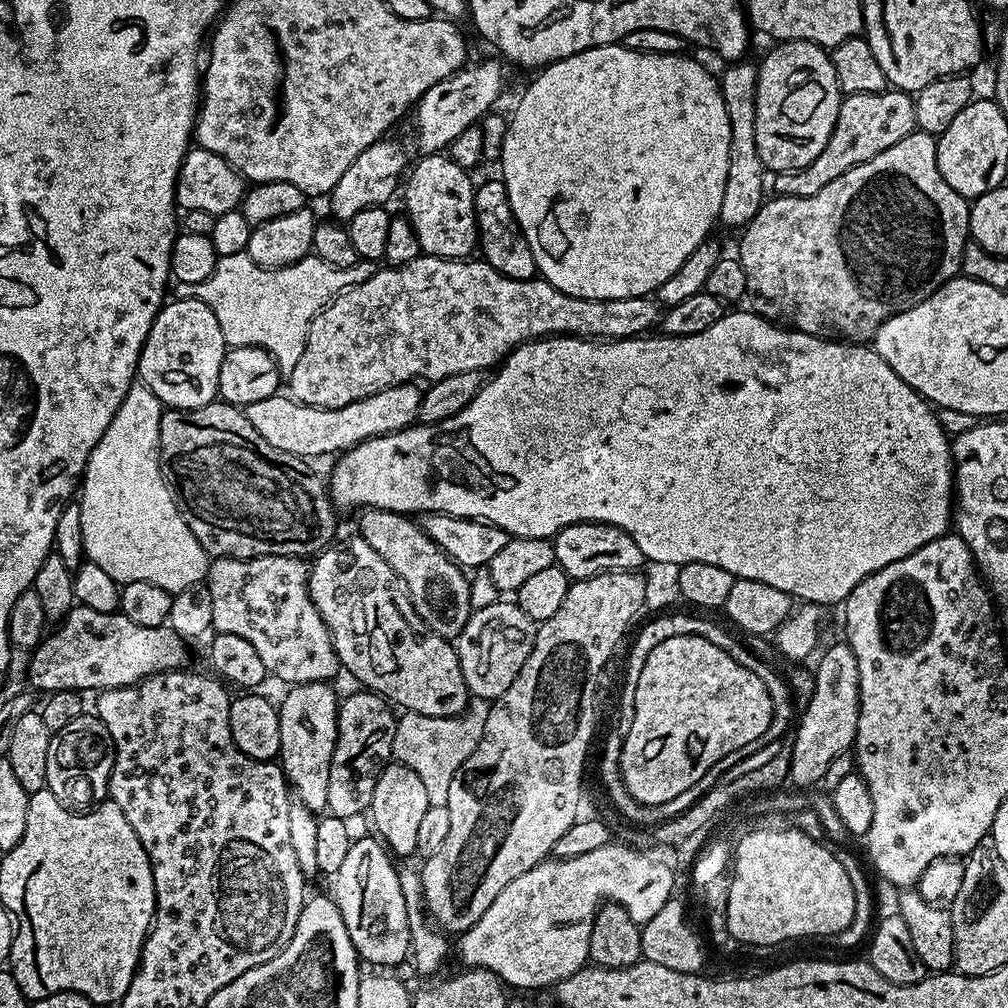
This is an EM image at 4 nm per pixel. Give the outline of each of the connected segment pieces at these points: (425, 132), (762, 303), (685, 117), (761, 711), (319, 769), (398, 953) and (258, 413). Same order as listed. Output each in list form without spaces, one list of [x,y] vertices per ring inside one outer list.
[[[499,59],[496,60],[484,60],[481,64],[469,63],[450,78],[430,86],[430,90],[422,94],[422,98],[414,105],[416,144],[421,148],[421,153],[443,153],[448,145],[454,142],[454,138],[462,134],[462,130],[483,121],[488,107],[499,98],[500,91],[504,88],[505,65]]]
[[[919,130],[911,132],[906,138],[902,138],[902,142],[894,142],[894,146],[890,146],[890,150],[882,150],[882,154],[870,158],[870,162],[862,162],[858,166],[846,170],[846,174],[842,174],[842,178],[834,178],[834,182],[830,182],[830,186],[822,186],[822,190],[818,190],[818,194],[809,196],[773,195],[771,198],[765,199],[758,214],[754,214],[751,222],[744,225],[739,233],[741,236],[738,259],[742,270],[746,270],[747,299],[752,300],[751,311],[762,317],[763,320],[771,320],[774,324],[787,326],[789,329],[805,332],[811,336],[821,336],[824,340],[864,344],[875,337],[878,326],[882,326],[882,322],[886,322],[894,314],[922,302],[931,292],[941,288],[946,281],[961,275],[962,254],[970,242],[968,230],[970,204],[965,197],[958,194],[958,190],[954,190],[950,186],[950,182],[946,182],[946,178],[942,178],[936,161],[936,141],[937,137],[931,136],[928,132]]]
[[[623,43],[603,44],[602,46],[594,46],[590,50],[582,50],[578,54],[574,54],[570,58],[562,58],[556,60],[537,71],[536,76],[528,84],[528,89],[520,96],[520,101],[516,104],[516,109],[512,112],[512,121],[508,124],[508,129],[504,132],[504,141],[500,144],[500,172],[504,185],[506,186],[506,194],[510,198],[510,210],[514,210],[514,218],[518,218],[518,226],[522,226],[522,234],[526,234],[526,242],[530,242],[530,250],[534,250],[534,262],[536,263],[536,271],[543,279],[549,280],[558,290],[562,290],[571,296],[578,298],[598,298],[599,300],[609,300],[610,298],[634,298],[635,296],[647,296],[655,293],[658,286],[662,286],[662,282],[666,282],[666,278],[670,278],[670,274],[674,274],[674,270],[678,270],[678,266],[682,266],[682,262],[686,262],[686,258],[690,258],[690,254],[694,254],[694,250],[698,245],[703,244],[709,239],[712,223],[717,223],[720,215],[720,207],[722,206],[722,190],[726,190],[726,166],[730,162],[730,117],[726,114],[726,102],[722,102],[722,94],[720,93],[719,79],[714,75],[711,76],[702,65],[696,60],[687,60],[684,54],[665,54],[662,52],[635,52],[624,47]]]
[[[701,636],[666,638],[666,642],[650,650],[650,658],[646,658],[642,674],[638,674],[634,720],[621,749],[625,788],[638,804],[666,803],[694,786],[720,758],[762,738],[771,721],[770,694],[758,674],[751,672],[745,664],[734,662],[726,650]]]
[[[328,682],[318,684],[297,684],[289,687],[284,696],[284,701],[279,701],[280,721],[278,731],[282,742],[280,743],[279,763],[284,769],[285,777],[294,789],[294,796],[309,812],[323,813],[328,807],[326,802],[326,785],[330,783],[330,758],[334,758],[334,746],[338,738],[338,722],[336,709],[338,695]]]
[[[375,835],[353,839],[342,862],[342,870],[334,877],[334,899],[346,922],[346,930],[361,961],[372,964],[398,965],[410,956],[412,939],[406,922],[406,898],[402,898],[400,874],[387,847]]]
[[[409,382],[383,388],[341,408],[315,408],[299,404],[291,395],[277,394],[262,398],[262,402],[243,405],[242,411],[250,426],[254,426],[270,446],[278,446],[278,450],[286,450],[286,454],[313,458],[328,456],[331,452],[343,454],[349,448],[375,441],[377,436],[390,436],[403,428],[413,427],[420,414],[421,395],[421,389]]]

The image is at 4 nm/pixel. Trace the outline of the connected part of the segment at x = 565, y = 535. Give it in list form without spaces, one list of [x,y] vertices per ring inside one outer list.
[[[582,522],[561,528],[552,540],[556,563],[568,575],[569,581],[585,580],[603,572],[635,572],[645,567],[646,561],[638,542],[613,524]]]

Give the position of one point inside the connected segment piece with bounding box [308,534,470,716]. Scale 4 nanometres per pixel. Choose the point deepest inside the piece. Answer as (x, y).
(379, 639)

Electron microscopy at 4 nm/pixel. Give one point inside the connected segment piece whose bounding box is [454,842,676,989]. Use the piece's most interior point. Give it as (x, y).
(536, 932)

